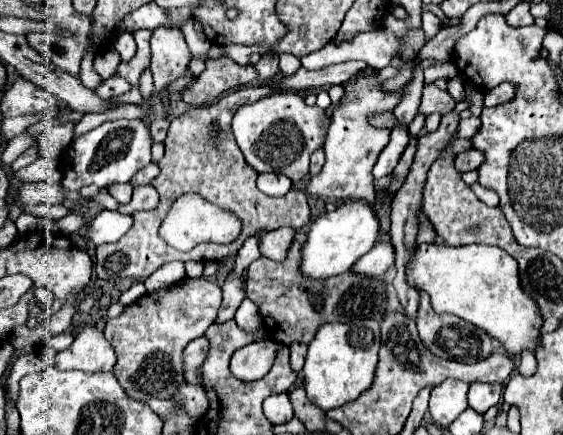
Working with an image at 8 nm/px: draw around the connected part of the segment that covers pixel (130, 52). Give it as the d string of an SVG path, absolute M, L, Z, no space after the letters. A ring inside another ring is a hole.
M121 32L115 40L113 40L113 48L121 54L121 60L123 62L129 62L133 56L135 56L135 40L133 40L133 34L131 32Z

